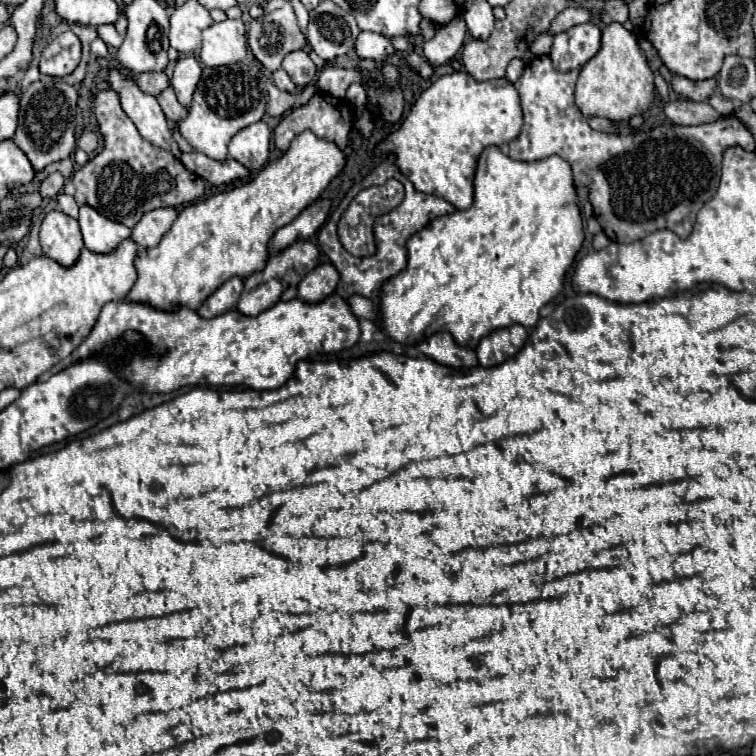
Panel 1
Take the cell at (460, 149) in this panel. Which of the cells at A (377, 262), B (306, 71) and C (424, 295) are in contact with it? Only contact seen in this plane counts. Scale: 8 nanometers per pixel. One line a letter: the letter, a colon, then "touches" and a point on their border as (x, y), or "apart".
A: touches (418, 189)
B: apart
C: touches (474, 174)

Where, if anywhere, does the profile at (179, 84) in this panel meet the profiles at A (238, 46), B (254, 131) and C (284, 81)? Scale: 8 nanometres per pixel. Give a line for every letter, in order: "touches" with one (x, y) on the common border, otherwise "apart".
A: touches (199, 60)
B: apart
C: apart

